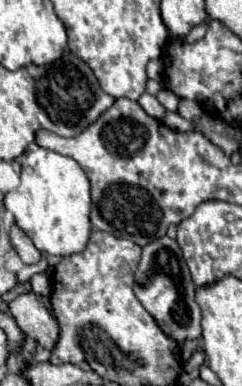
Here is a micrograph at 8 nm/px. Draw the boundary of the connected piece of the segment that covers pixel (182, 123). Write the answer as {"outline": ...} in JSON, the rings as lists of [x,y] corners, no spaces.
{"outline":[[[167,113],[163,117],[163,123],[173,131],[191,131],[193,129],[193,125],[189,121],[185,121],[179,113]]]}

